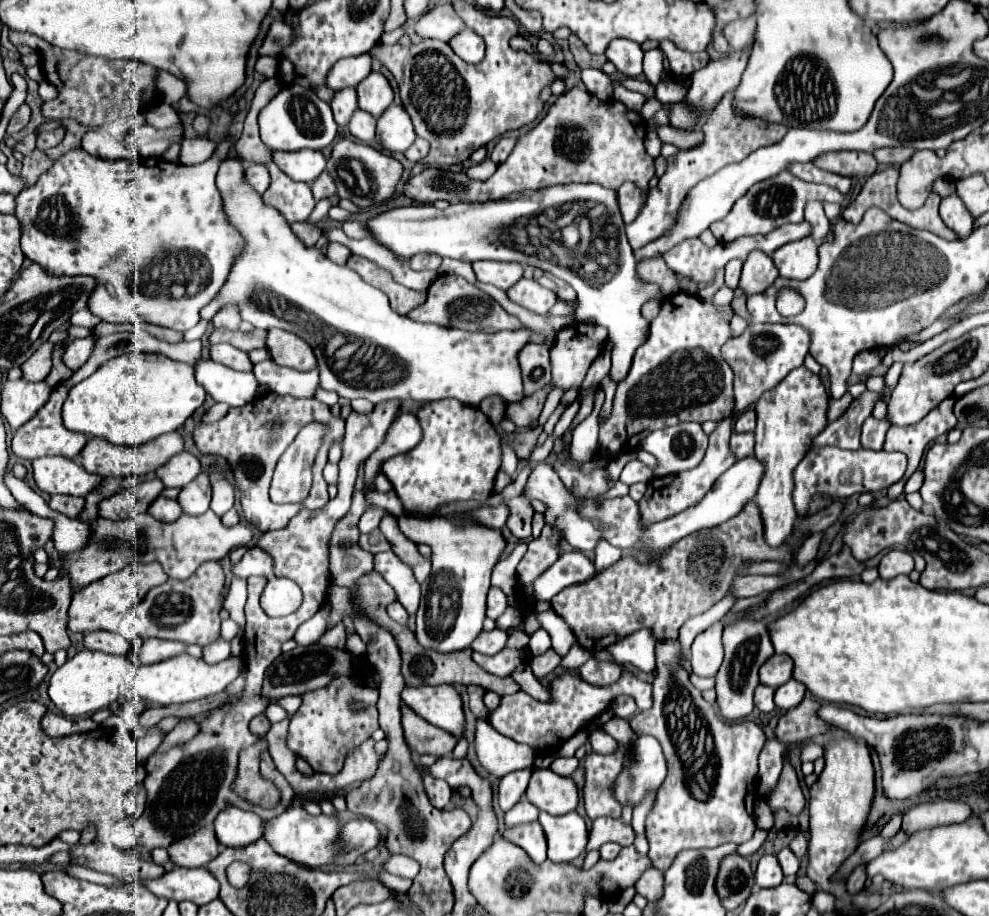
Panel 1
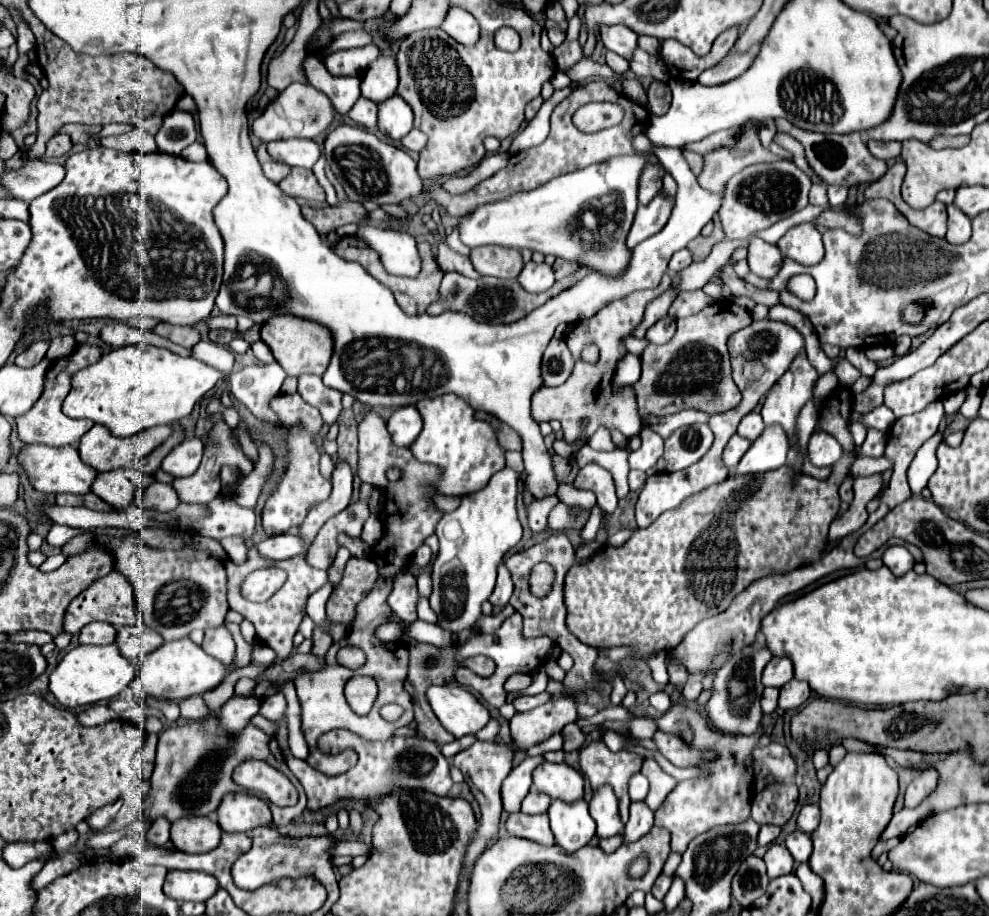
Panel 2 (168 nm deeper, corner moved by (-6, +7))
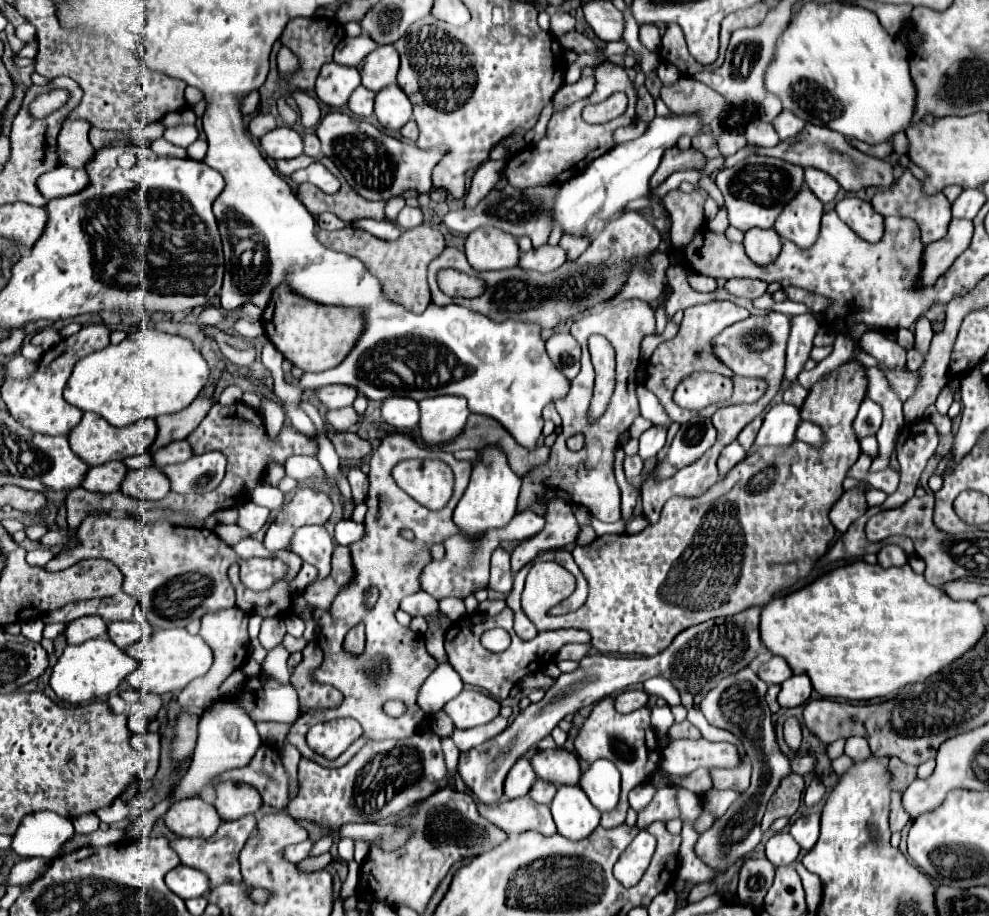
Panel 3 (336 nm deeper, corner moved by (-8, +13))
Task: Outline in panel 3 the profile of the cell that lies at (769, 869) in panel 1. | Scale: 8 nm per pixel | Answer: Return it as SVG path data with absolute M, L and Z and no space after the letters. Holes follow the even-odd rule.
M786 831L772 835L766 843L766 857L774 867L792 865L796 861L798 853L800 853L798 843Z

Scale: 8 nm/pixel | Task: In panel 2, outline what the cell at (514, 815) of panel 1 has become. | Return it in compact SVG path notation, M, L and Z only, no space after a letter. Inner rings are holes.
M532 789L526 795L526 799L522 801L522 813L530 813L530 815L534 815L534 813L546 813L548 807L550 807L550 803L552 803L552 799L548 795L538 793L538 791Z

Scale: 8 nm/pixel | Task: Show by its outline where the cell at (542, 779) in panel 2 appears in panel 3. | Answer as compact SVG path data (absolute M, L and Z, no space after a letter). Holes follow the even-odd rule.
M566 749L538 751L532 759L532 767L538 779L554 785L576 785L582 775L578 757Z

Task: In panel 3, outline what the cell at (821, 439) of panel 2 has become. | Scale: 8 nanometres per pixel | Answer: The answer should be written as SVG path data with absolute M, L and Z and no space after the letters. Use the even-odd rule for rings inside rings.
M802 421L798 431L796 431L796 439L798 441L804 441L804 443L810 443L812 447L822 447L822 443L826 441L826 437L822 435L820 427L810 423L810 421Z

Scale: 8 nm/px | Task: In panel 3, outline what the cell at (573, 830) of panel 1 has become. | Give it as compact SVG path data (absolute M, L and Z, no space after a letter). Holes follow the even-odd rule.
M562 785L550 805L558 833L566 839L586 839L600 823L600 811L592 807L580 785Z

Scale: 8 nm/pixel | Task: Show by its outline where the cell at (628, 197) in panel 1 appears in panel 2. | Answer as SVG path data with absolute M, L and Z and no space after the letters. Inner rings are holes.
M660 163L648 165L648 169L644 169L644 177L640 179L640 191L638 191L638 201L642 205L648 205L648 201L652 201L652 197L656 197L656 193L662 189L664 175L666 169Z

